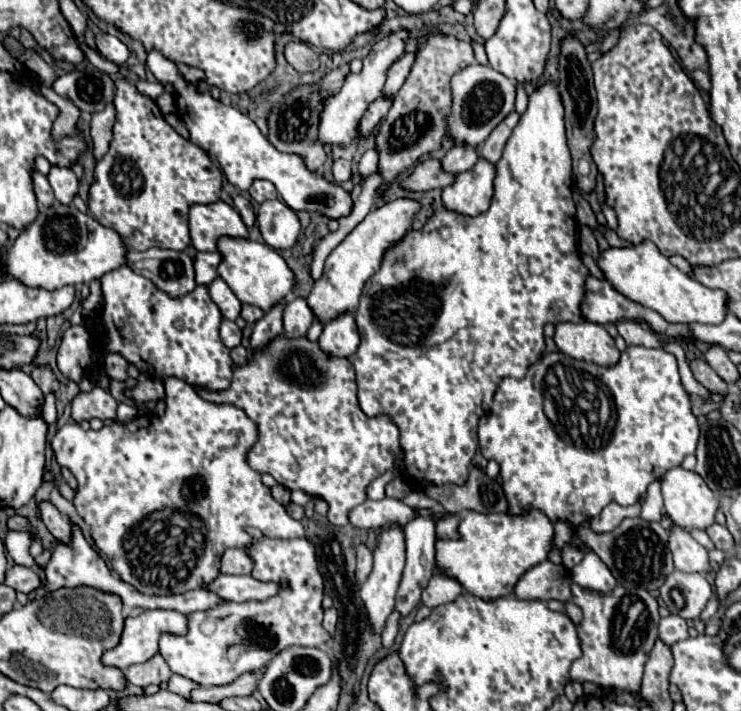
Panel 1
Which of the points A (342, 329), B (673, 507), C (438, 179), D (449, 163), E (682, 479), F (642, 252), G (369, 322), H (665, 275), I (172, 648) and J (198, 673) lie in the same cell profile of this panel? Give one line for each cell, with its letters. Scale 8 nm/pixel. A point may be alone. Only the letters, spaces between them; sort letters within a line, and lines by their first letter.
A
B E
C
D
F H
G
I J

